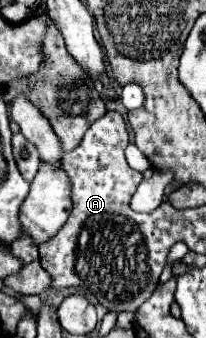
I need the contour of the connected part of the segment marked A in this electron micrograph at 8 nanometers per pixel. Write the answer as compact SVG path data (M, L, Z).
M108 111L106 116L102 116L90 126L78 148L62 154L64 170L68 172L72 182L74 208L66 224L56 232L56 236L38 246L40 264L52 278L50 282L52 290L62 290L70 286L86 288L90 294L96 296L96 300L104 308L116 314L136 312L140 308L140 304L152 294L154 286L158 284L160 272L166 264L166 254L172 248L172 244L180 240L178 236L188 236L186 230L188 212L176 210L168 202L160 204L158 210L154 210L152 214L138 214L130 208L130 198L136 186L142 182L142 174L128 166L124 158L126 144L128 144L128 132L122 116L116 111Z

